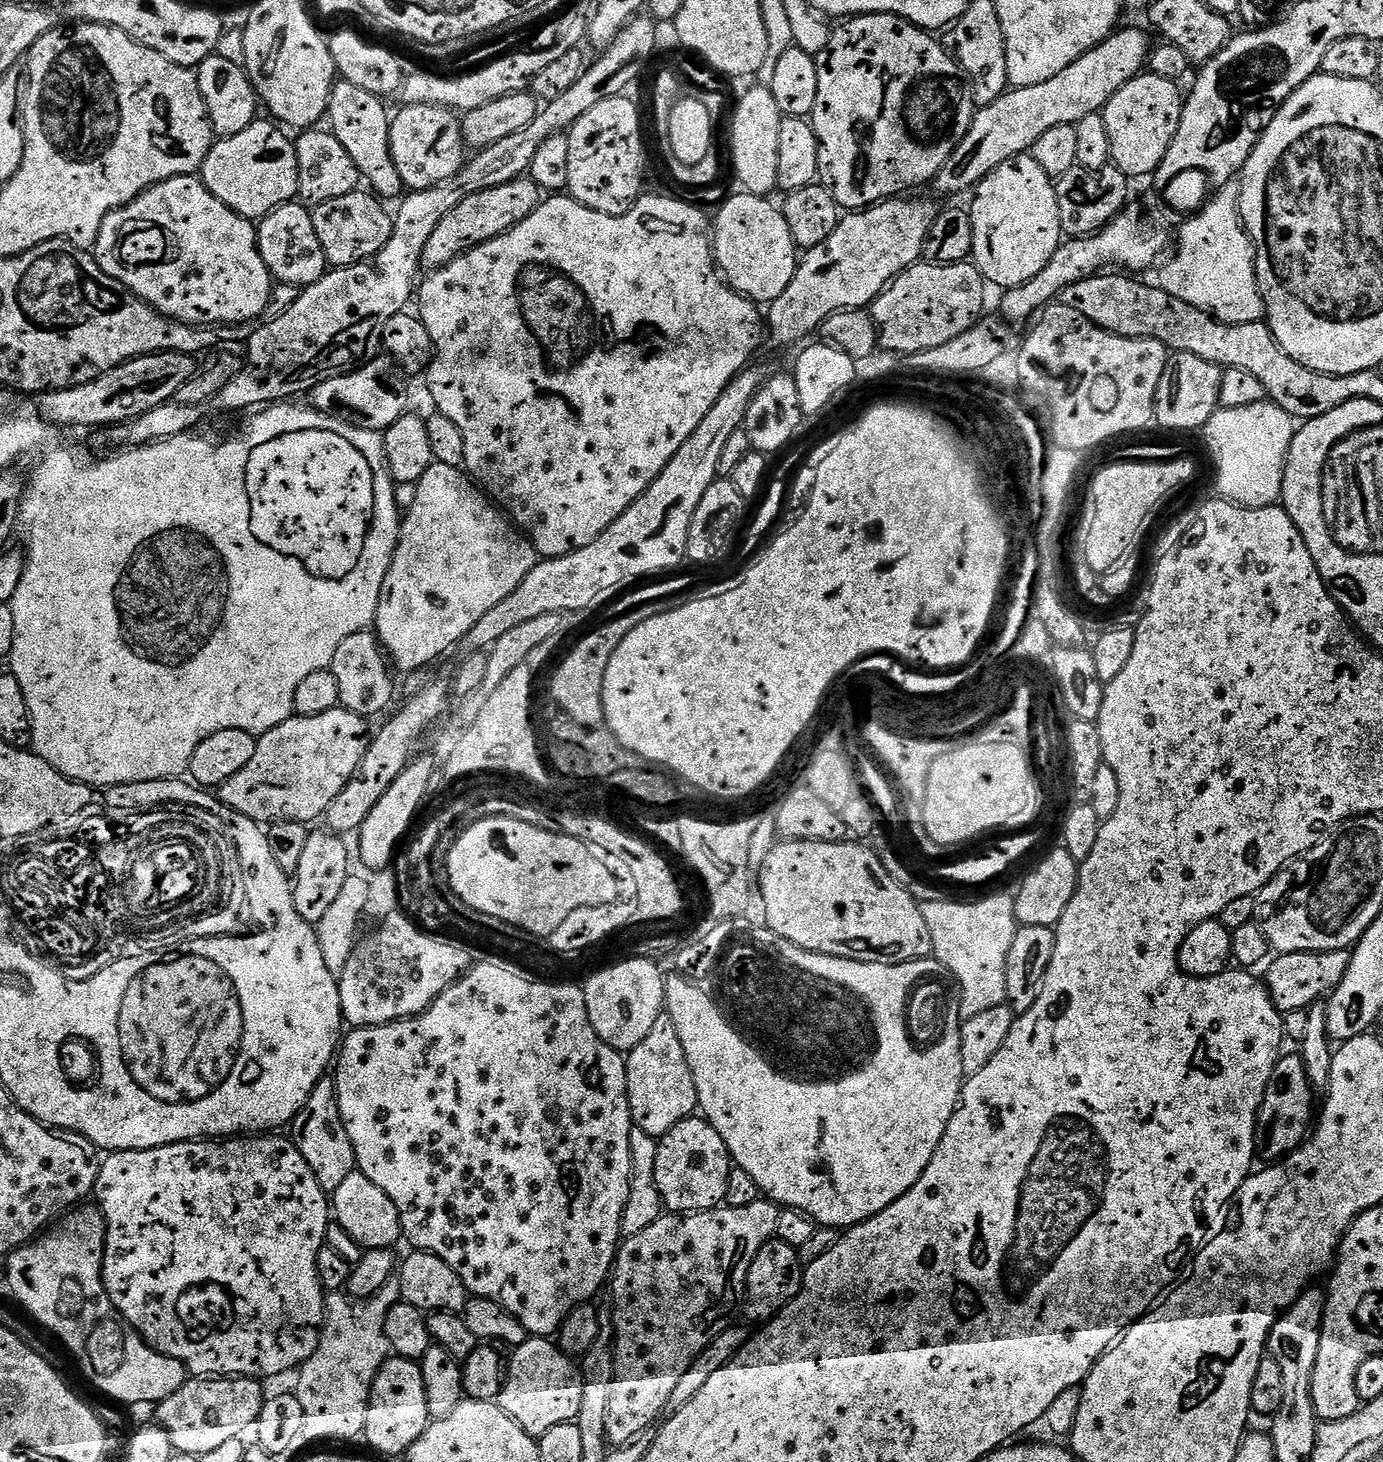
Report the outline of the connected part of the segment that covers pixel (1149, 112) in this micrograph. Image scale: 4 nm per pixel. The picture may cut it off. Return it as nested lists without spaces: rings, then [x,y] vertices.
[[[1151,74],[1135,76],[1122,90],[1118,90],[1108,100],[1102,113],[1106,122],[1106,134],[1110,134],[1112,163],[1123,170],[1129,178],[1151,177],[1156,168],[1166,158],[1170,142],[1178,130],[1182,118],[1184,100],[1177,81],[1158,78]]]

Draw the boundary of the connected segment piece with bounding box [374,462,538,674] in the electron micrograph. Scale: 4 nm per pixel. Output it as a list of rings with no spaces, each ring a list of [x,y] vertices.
[[[433,462],[426,470],[426,474],[422,474],[420,481],[414,485],[413,492],[416,493],[412,496],[412,505],[406,508],[400,522],[400,537],[396,543],[394,558],[390,562],[390,570],[382,582],[382,594],[378,598],[378,614],[374,625],[374,633],[379,640],[380,647],[386,653],[387,659],[396,668],[400,667],[401,673],[404,674],[413,672],[416,668],[428,668],[431,660],[438,659],[443,652],[450,651],[455,644],[459,645],[474,626],[474,622],[478,622],[478,618],[482,618],[482,614],[486,614],[494,606],[498,606],[498,602],[502,602],[502,598],[506,598],[511,592],[518,590],[522,578],[526,578],[526,574],[530,574],[532,567],[538,563],[538,553],[533,548],[532,541],[513,527],[509,517],[461,469]]]

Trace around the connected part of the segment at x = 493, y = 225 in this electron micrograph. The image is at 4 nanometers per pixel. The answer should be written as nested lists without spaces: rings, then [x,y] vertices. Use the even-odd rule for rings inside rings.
[[[529,178],[506,182],[506,186],[494,186],[494,190],[482,190],[482,194],[470,194],[470,198],[458,202],[458,206],[454,206],[454,210],[450,210],[450,214],[446,214],[438,226],[434,226],[434,234],[430,234],[430,240],[426,242],[423,267],[428,270],[441,268],[469,248],[477,248],[479,244],[509,232],[540,205],[541,199],[541,188]]]

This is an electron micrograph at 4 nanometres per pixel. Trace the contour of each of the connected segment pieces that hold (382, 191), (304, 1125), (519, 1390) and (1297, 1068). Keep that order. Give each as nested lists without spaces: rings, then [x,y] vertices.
[[[337,79],[332,85],[326,124],[334,138],[338,138],[338,142],[342,142],[342,147],[350,153],[350,158],[354,158],[354,166],[358,166],[367,187],[375,195],[392,202],[405,191],[405,186],[402,174],[398,174],[398,166],[394,166],[394,158],[390,154],[392,121],[390,111],[384,104],[387,103],[381,97],[370,94],[370,90],[362,90],[362,86],[354,86],[354,82],[346,79]]]
[[[325,1078],[318,1082],[318,1086],[314,1086],[306,1106],[302,1106],[299,1114],[292,1119],[290,1131],[292,1143],[296,1145],[302,1158],[306,1158],[310,1170],[314,1170],[314,1178],[318,1178],[318,1186],[322,1186],[324,1192],[329,1194],[336,1192],[338,1186],[342,1186],[342,1182],[346,1182],[346,1178],[350,1178],[350,1174],[357,1171],[354,1146],[350,1142],[350,1134],[346,1134],[346,1126],[342,1126],[342,1114],[338,1110],[335,1079]]]
[[[530,1338],[518,1347],[511,1349],[510,1359],[506,1364],[504,1388],[500,1391],[500,1408],[526,1434],[534,1438],[542,1437],[546,1430],[554,1426],[573,1423],[582,1410],[582,1382],[584,1377],[577,1361],[561,1350],[559,1343],[548,1338]]]
[[[1298,1054],[1281,1055],[1280,1061],[1274,1066],[1274,1074],[1270,1074],[1270,1082],[1266,1082],[1266,1094],[1262,1106],[1256,1115],[1256,1155],[1268,1162],[1279,1162],[1290,1152],[1295,1152],[1304,1143],[1314,1124],[1314,1112],[1312,1116],[1312,1103],[1314,1097],[1312,1087],[1306,1078],[1306,1066],[1304,1059]]]

